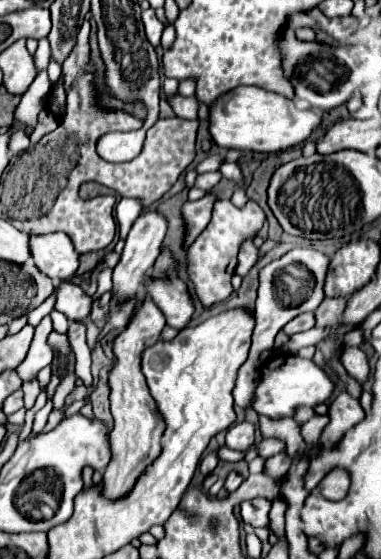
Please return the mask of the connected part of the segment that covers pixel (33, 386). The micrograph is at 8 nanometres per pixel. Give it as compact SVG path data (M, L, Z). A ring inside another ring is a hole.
M34 377L34 379L30 379L28 383L24 383L24 385L22 385L22 391L24 391L24 407L26 407L26 409L30 409L30 407L34 405L34 401L36 401L38 393L40 393L38 379Z

